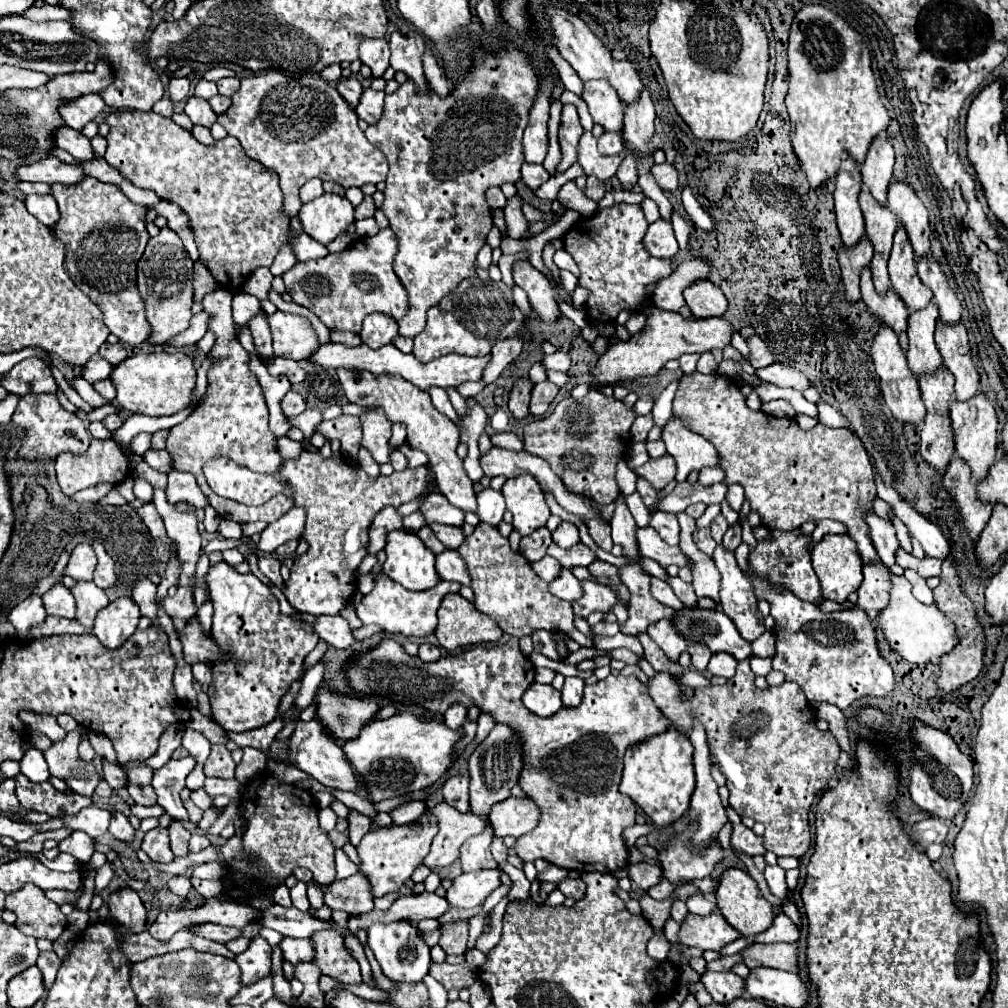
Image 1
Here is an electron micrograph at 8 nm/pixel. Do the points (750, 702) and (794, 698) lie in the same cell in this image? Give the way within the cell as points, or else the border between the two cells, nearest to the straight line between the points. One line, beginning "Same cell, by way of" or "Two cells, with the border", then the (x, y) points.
Same cell, by way of (773, 706)

